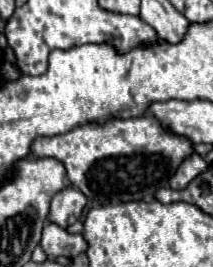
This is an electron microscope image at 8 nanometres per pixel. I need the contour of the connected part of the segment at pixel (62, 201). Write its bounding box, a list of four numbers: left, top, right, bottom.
[49,186,87,228]

